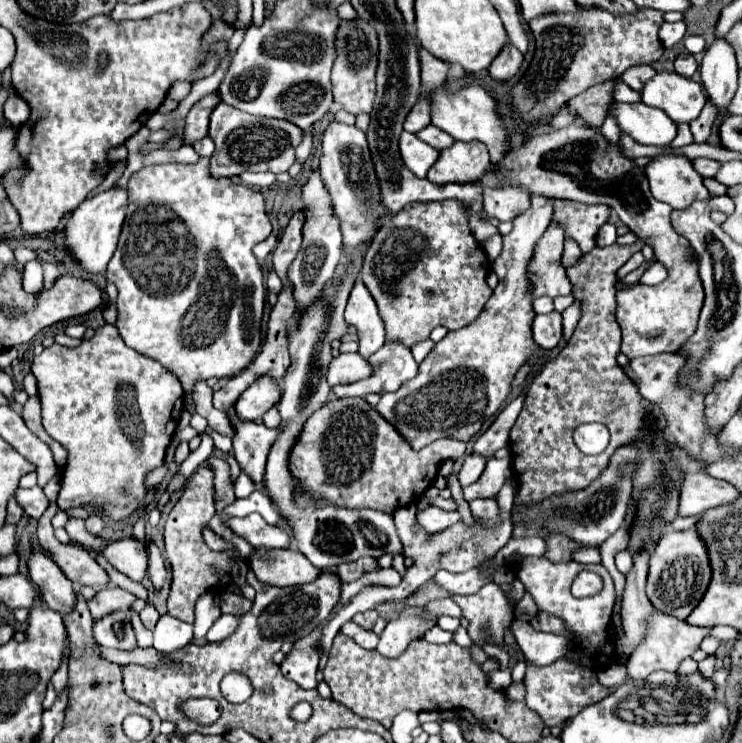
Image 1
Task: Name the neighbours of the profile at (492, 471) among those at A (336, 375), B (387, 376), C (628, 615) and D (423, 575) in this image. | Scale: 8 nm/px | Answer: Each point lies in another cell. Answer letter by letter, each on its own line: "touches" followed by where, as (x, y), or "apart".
A: apart
B: apart
C: apart
D: touches (503, 485)

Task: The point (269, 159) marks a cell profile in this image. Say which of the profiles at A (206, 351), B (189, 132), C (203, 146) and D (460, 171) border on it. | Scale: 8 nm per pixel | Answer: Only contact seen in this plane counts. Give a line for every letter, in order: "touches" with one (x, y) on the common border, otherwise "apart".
A: touches (220, 177)
B: touches (209, 116)
C: touches (213, 141)
D: apart

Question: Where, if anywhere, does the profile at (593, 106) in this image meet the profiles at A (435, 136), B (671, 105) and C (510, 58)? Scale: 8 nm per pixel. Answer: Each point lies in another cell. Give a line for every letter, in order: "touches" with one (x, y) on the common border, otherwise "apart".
A: apart
B: apart
C: apart

